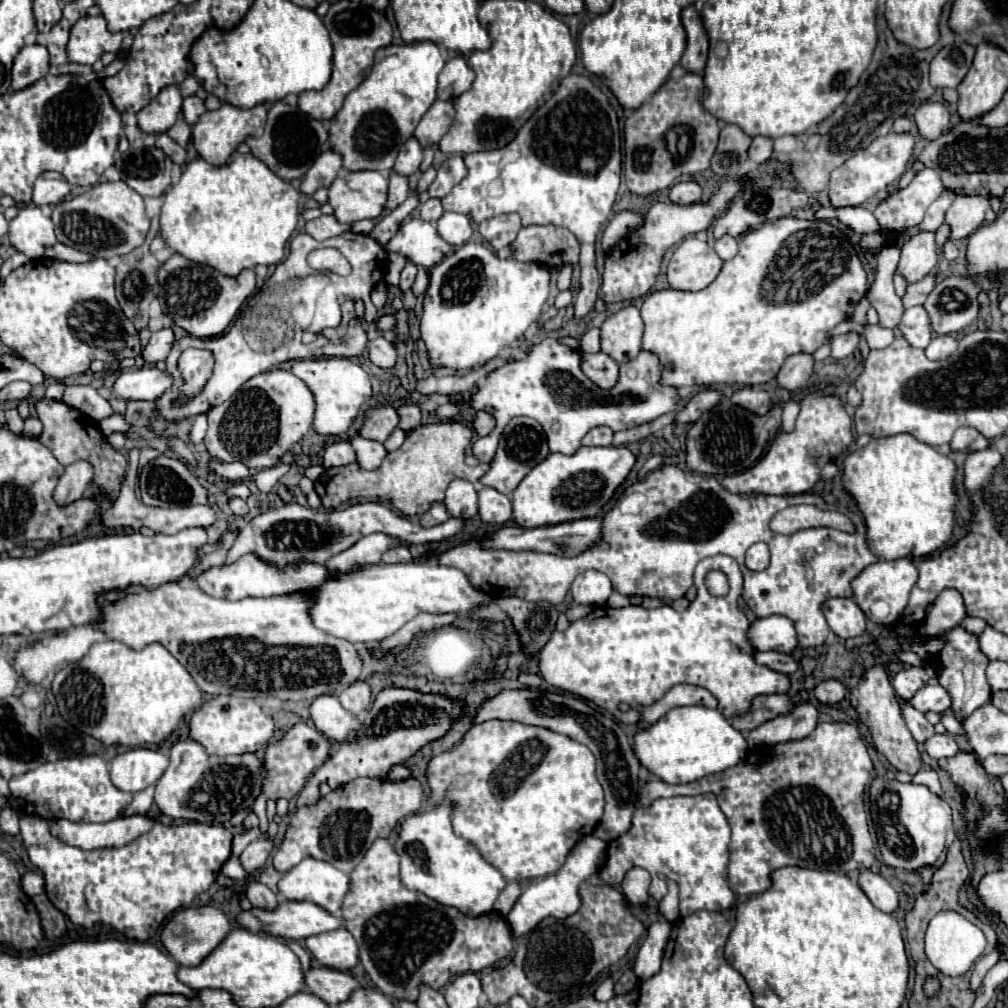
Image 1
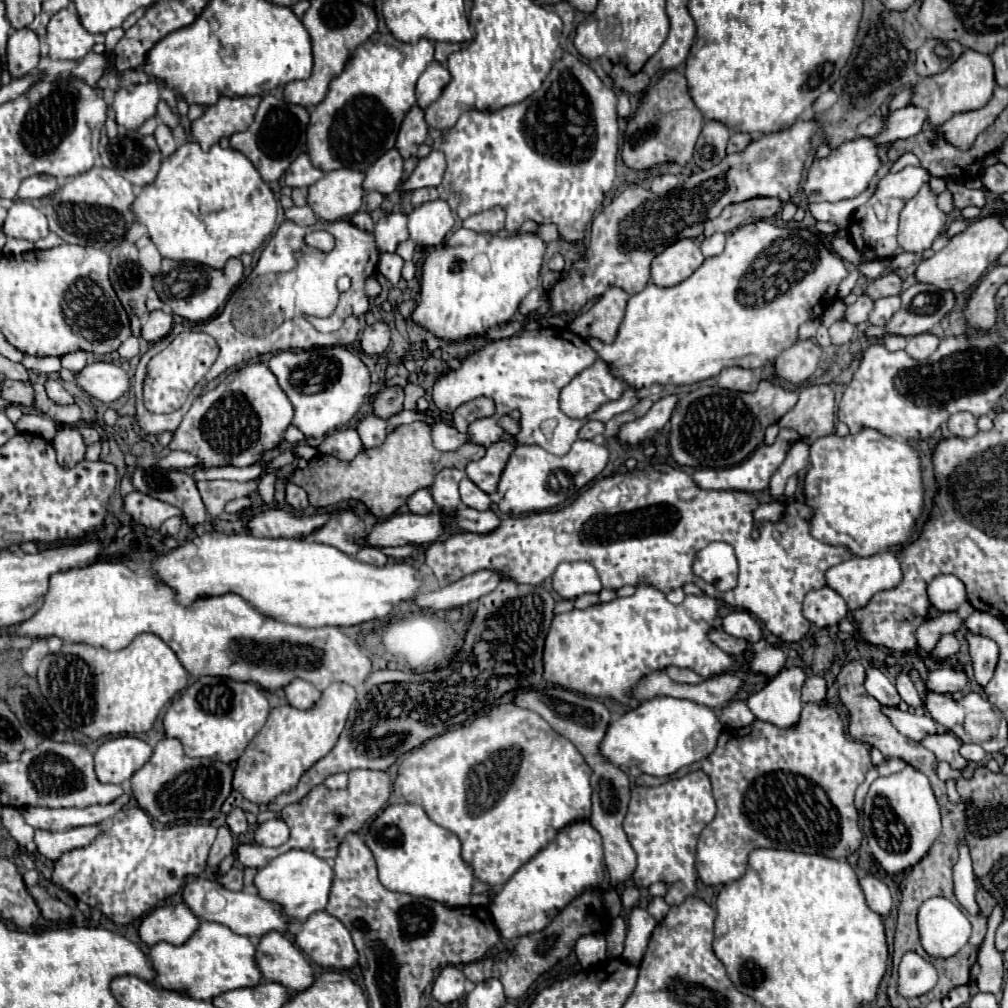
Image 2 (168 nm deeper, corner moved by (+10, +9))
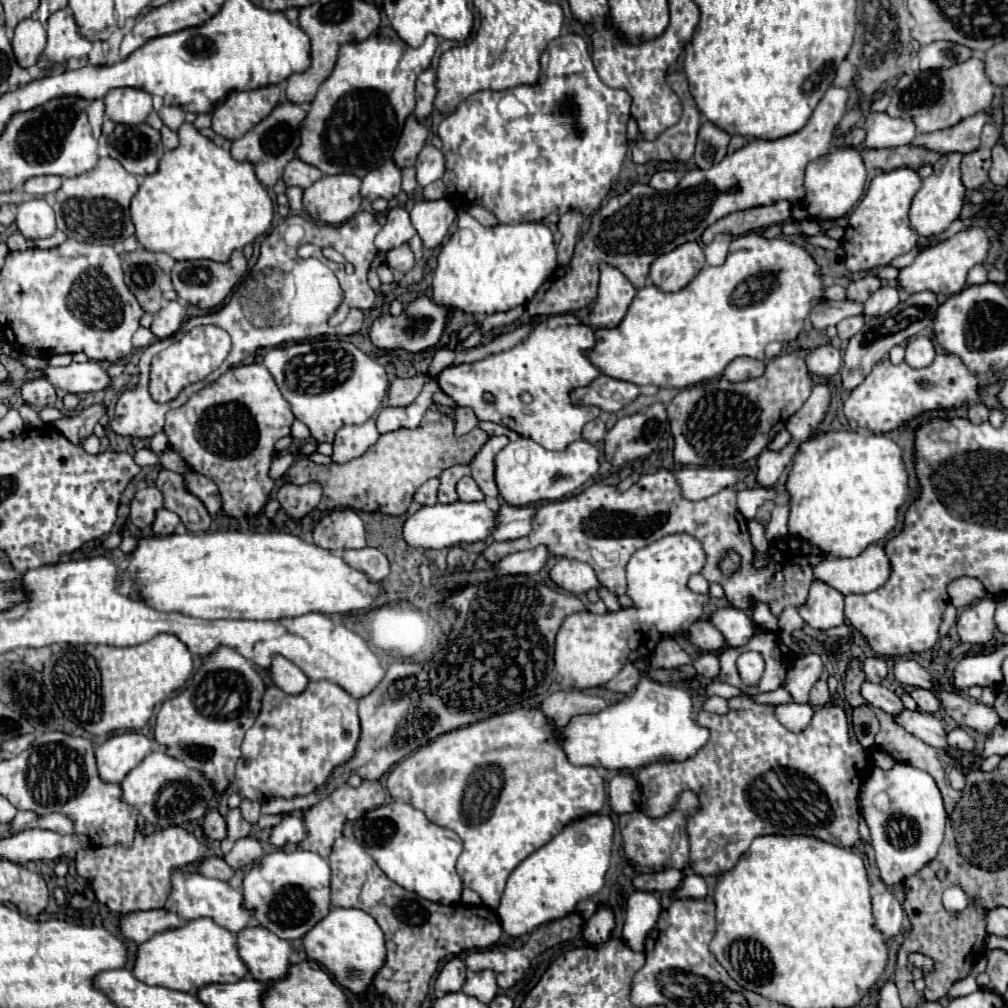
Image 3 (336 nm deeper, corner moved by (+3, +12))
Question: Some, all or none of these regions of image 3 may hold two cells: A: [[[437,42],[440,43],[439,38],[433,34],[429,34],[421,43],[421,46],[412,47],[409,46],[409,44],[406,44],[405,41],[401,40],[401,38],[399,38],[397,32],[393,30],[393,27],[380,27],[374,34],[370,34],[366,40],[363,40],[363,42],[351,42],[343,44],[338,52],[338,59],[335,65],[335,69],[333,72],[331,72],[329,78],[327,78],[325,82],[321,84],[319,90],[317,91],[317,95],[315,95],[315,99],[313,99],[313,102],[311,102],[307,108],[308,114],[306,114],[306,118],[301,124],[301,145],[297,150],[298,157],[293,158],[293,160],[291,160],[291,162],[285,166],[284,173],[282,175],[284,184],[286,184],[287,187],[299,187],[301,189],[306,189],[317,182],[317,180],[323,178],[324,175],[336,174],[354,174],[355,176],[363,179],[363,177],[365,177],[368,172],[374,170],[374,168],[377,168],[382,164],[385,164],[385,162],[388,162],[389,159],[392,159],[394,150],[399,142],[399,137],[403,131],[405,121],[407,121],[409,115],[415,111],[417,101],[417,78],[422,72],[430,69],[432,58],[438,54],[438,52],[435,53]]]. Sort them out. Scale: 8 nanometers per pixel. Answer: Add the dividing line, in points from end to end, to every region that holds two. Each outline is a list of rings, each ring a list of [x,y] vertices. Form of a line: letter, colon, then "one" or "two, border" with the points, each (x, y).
A: two, border (297, 157), (314, 165), (324, 174)

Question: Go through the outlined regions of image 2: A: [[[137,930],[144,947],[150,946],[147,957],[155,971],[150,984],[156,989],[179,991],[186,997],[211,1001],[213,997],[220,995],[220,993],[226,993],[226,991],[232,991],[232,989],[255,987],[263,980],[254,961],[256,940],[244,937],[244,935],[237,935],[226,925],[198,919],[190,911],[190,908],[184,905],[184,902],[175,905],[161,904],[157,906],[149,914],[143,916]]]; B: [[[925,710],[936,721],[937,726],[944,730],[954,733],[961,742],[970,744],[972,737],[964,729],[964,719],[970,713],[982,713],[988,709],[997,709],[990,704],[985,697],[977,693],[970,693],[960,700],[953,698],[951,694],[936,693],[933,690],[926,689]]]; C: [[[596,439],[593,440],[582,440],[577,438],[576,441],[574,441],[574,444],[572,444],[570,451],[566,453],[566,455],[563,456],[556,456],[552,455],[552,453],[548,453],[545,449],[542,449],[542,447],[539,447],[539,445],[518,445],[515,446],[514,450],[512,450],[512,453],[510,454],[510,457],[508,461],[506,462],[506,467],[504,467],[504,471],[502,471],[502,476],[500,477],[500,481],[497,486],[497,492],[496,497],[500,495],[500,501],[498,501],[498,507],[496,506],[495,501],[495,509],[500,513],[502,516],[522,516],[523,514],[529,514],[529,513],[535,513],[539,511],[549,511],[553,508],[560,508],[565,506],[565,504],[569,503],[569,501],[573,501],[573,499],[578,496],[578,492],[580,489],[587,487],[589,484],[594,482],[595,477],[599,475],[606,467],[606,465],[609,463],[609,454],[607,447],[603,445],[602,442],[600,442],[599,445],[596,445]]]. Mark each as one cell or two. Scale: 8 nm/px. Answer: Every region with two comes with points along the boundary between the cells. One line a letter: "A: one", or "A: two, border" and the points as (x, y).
A: two, border (201, 920), (192, 934), (179, 945), (159, 940), (150, 946)
B: one
C: one

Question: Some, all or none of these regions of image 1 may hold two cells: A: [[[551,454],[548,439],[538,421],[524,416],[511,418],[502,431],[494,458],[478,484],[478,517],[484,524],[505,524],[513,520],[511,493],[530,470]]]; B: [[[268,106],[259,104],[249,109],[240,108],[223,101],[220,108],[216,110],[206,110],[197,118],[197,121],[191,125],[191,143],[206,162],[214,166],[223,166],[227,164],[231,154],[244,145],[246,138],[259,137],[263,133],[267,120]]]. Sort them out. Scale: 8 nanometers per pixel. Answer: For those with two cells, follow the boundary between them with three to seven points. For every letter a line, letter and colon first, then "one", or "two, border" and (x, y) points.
A: two, border (480, 486), (495, 487), (503, 493), (510, 495)
B: one

